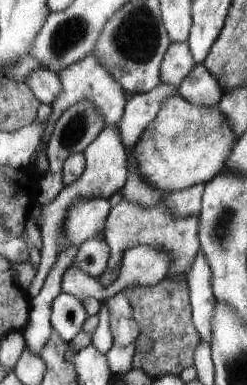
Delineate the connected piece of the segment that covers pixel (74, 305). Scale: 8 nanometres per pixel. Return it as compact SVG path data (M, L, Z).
M62 292L51 303L51 326L65 343L70 343L83 329L88 317L81 300L73 295Z

